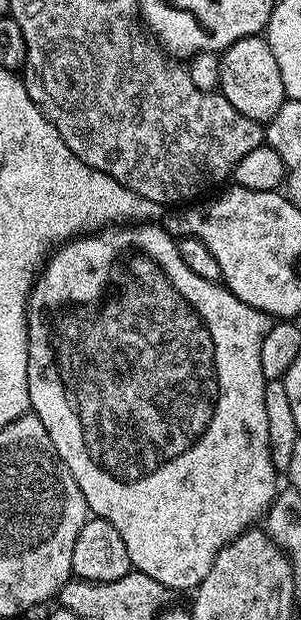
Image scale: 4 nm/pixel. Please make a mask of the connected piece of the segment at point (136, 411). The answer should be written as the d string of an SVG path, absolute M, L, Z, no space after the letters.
M143 222L140 224L114 224L108 228L102 228L96 232L90 232L84 236L78 236L54 249L50 253L42 271L37 276L33 284L33 290L29 294L29 355L27 356L27 388L29 389L29 405L32 413L37 415L39 420L43 420L43 428L47 428L47 436L51 436L51 444L55 444L55 452L67 464L71 476L75 476L75 484L79 484L79 492L83 492L83 500L89 505L90 515L109 521L115 526L117 532L123 538L123 543L127 546L127 555L130 557L132 569L143 572L151 576L151 580L159 580L170 592L177 590L196 591L197 586L211 572L211 564L215 564L215 556L231 540L235 540L244 530L250 529L253 522L262 517L268 511L269 506L273 503L275 495L278 493L277 478L279 471L273 466L271 452L269 451L269 441L267 440L267 411L263 405L263 392L267 379L263 372L257 368L257 346L263 344L263 336L266 330L274 324L274 319L269 317L255 308L244 306L243 300L239 300L231 291L226 290L221 282L208 282L203 280L203 276L195 276L191 268L183 262L183 256L179 254L177 247L178 239L172 234L165 231L164 225L154 224L152 222Z

